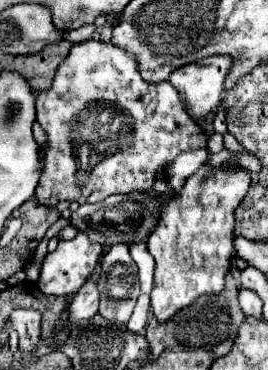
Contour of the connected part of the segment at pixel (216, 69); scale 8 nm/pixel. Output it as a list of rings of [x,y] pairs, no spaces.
[[[210,56],[198,60],[196,64],[174,70],[168,82],[172,82],[172,86],[180,92],[190,116],[206,118],[222,102],[224,80],[230,72],[230,66],[230,56]]]

